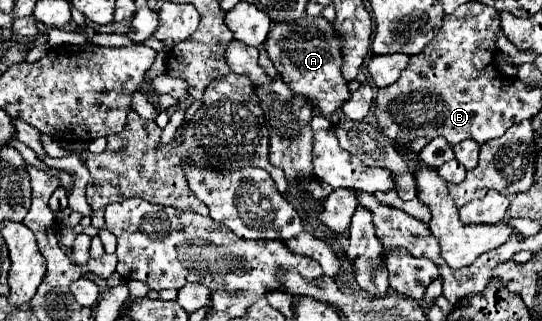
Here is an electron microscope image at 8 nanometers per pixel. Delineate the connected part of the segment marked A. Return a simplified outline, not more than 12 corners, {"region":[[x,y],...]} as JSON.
{"region":[[324,17],[276,23],[266,51],[322,115],[350,97]]}

